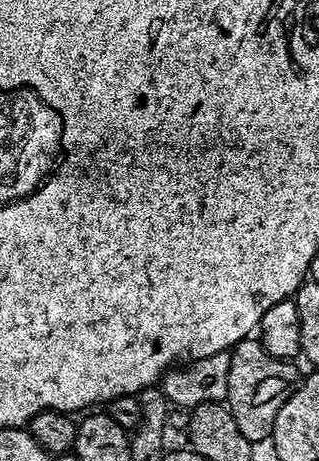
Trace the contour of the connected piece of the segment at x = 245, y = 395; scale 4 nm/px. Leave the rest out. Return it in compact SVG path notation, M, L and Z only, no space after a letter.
M252 336L232 347L230 353L232 359L226 405L232 411L234 424L238 424L238 429L242 436L246 436L246 440L254 444L267 443L272 436L274 420L282 404L286 404L286 400L292 395L297 381L296 374L292 371L293 363L270 356L264 345Z

